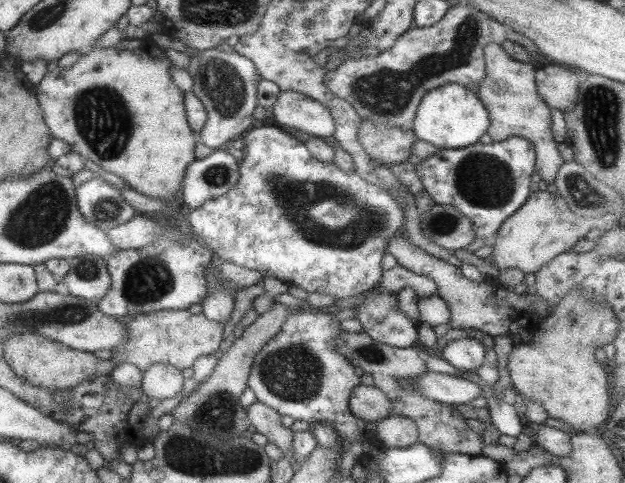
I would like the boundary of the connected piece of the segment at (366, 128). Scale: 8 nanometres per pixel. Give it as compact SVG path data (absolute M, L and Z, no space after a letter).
M363 119L358 139L373 160L386 166L405 162L412 155L412 145L417 137L413 129L406 132L403 127L382 126Z

